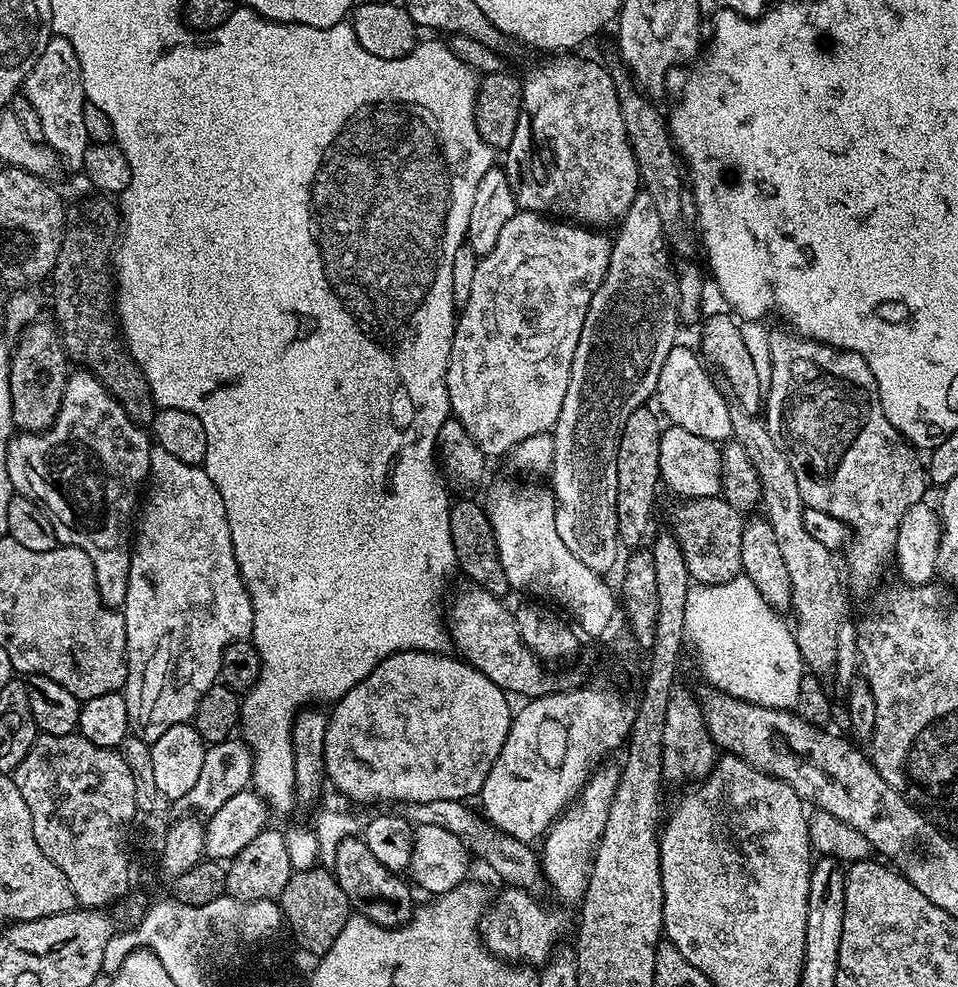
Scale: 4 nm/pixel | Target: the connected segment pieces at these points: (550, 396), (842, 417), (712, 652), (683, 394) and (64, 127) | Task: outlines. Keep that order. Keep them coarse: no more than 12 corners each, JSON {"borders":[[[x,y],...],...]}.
{"borders":[[[518,210],[477,259],[446,386],[486,457],[551,433],[610,266]],[[768,333],[770,437],[875,586],[930,488],[866,358]],[[748,575],[693,583],[689,645],[709,685],[795,709],[795,631]],[[672,347],[655,399],[671,425],[720,444],[730,404],[694,348]],[[53,35],[22,88],[59,152],[87,142],[81,64]]]}

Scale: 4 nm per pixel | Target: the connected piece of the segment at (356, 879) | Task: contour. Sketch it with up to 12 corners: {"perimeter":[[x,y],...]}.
{"perimeter":[[363,837],[338,844],[332,871],[349,905],[383,928],[412,917],[413,889]]}

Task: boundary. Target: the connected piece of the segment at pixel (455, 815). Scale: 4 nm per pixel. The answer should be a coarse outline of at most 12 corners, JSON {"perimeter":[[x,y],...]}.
{"perimeter":[[458,800],[405,804],[413,826],[450,830],[473,857],[536,896],[548,883],[529,841]]}

